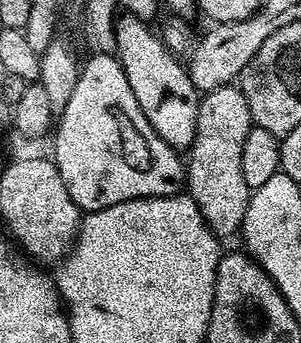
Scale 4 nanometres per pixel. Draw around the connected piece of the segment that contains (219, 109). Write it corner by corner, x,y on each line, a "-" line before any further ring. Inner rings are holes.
235,84
200,97
196,134
186,153
186,192
198,203
210,231
220,239
239,234
246,215
250,190
242,179
242,146
253,127
246,95

